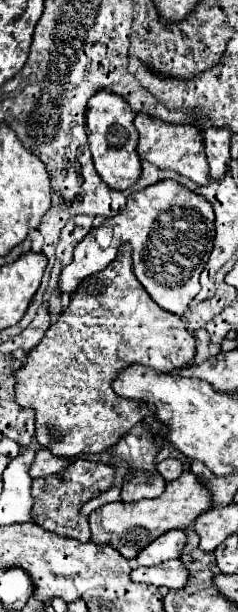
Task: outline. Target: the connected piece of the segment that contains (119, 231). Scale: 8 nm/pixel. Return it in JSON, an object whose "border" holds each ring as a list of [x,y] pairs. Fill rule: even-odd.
{"border":[[[174,179],[158,181],[142,191],[136,191],[128,195],[126,209],[110,219],[106,219],[100,227],[94,227],[82,243],[74,249],[74,261],[62,271],[60,275],[60,291],[62,293],[74,293],[78,283],[98,271],[102,271],[118,253],[118,245],[128,241],[132,245],[132,261],[134,261],[134,275],[144,285],[148,295],[154,299],[156,305],[160,305],[164,311],[170,311],[174,315],[184,315],[188,309],[188,303],[196,297],[200,291],[198,277],[202,269],[206,267],[206,261],[210,257],[212,241],[214,241],[214,211],[212,205],[206,201],[206,197],[182,187]]]}

